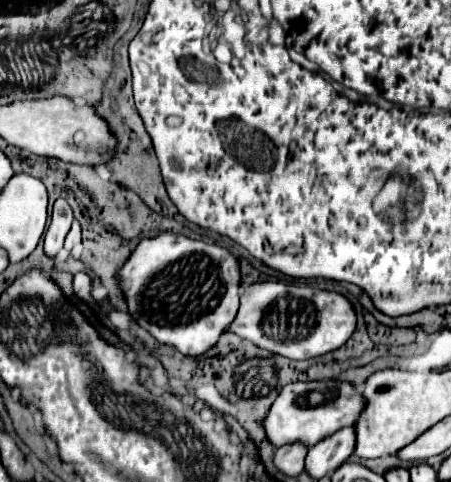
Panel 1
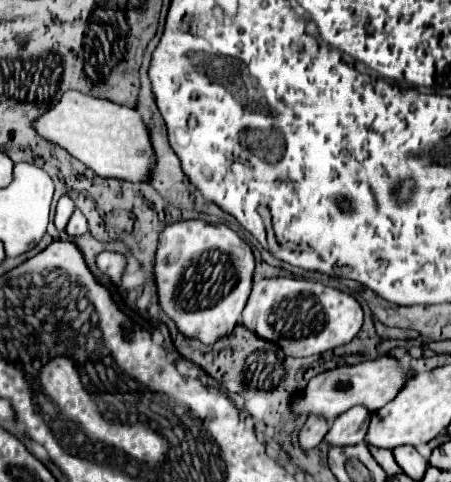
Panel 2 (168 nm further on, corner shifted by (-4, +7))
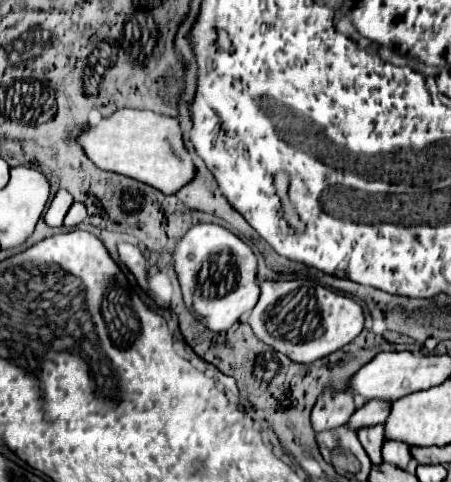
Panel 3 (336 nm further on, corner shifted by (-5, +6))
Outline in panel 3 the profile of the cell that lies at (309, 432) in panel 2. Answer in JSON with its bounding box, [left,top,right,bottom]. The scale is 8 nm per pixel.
[310,391,356,433]

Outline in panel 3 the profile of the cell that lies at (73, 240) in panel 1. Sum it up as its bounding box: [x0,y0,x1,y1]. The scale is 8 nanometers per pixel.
[64,201,86,229]

